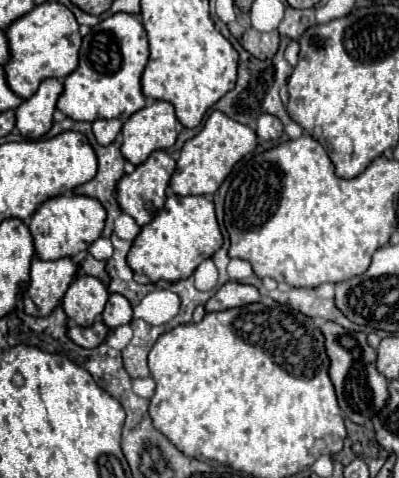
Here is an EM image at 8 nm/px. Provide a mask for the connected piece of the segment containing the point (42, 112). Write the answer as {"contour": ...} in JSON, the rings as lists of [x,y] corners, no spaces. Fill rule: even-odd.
{"contour":[[[56,78],[42,80],[40,88],[16,108],[16,128],[28,140],[42,138],[52,128],[52,114],[62,94],[62,82]]]}

